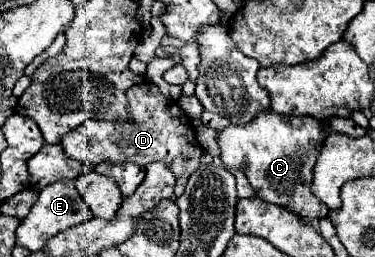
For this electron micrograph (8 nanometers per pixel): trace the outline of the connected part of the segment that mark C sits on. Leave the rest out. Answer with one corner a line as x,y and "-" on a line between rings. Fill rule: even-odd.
265,110
259,112
249,124
233,126
229,124
217,138
221,148
221,160
227,168
239,168
241,162
247,162
247,180
255,188
257,196
265,202
289,208
289,212
307,218
319,220
329,214
325,204
313,200
311,182
313,168
321,150
321,144
327,136
325,122
311,116
281,116
279,112

